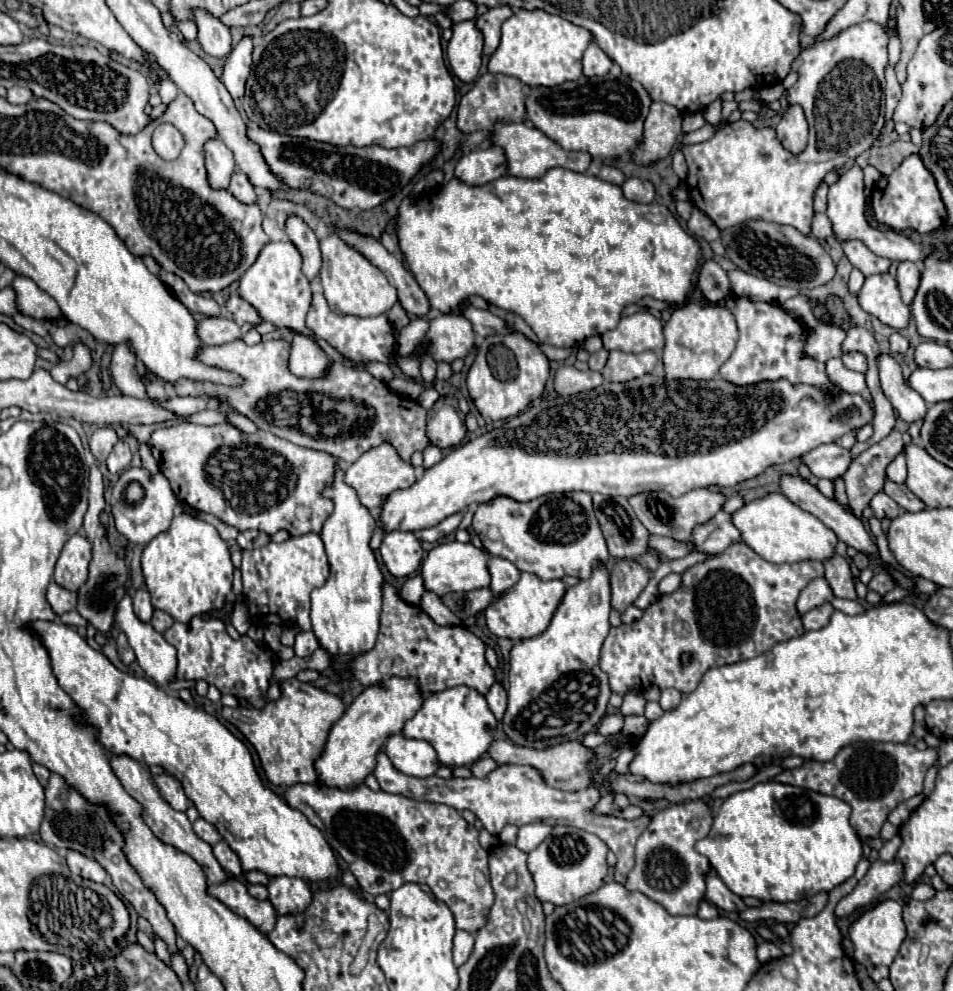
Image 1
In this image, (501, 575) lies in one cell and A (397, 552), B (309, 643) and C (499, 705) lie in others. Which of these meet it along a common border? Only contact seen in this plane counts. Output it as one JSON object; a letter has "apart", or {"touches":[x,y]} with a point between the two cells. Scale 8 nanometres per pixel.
{"A":"apart","B":"apart","C":"apart"}

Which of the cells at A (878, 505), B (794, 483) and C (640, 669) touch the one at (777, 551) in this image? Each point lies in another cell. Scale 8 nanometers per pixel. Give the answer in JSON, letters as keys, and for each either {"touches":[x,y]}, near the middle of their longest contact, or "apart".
{"A":"apart","B":{"touches":[810,513]},"C":{"touches":[778,562]}}

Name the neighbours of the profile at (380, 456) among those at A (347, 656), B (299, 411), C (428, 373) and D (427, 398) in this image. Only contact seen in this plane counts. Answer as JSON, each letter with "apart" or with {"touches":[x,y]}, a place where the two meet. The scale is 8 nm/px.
{"A":{"touches":[356,493]},"B":{"touches":[376,447]},"C":"apart","D":"apart"}

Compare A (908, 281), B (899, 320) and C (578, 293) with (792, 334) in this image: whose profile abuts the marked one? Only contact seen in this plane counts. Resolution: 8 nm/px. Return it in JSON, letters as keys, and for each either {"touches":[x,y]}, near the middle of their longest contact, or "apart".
{"A":"apart","B":"apart","C":"apart"}

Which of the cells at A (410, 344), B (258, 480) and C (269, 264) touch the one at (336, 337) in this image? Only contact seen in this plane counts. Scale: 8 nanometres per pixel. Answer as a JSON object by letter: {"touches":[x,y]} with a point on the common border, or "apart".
{"A":{"touches":[395,341]},"B":"apart","C":{"touches":[324,339]}}

